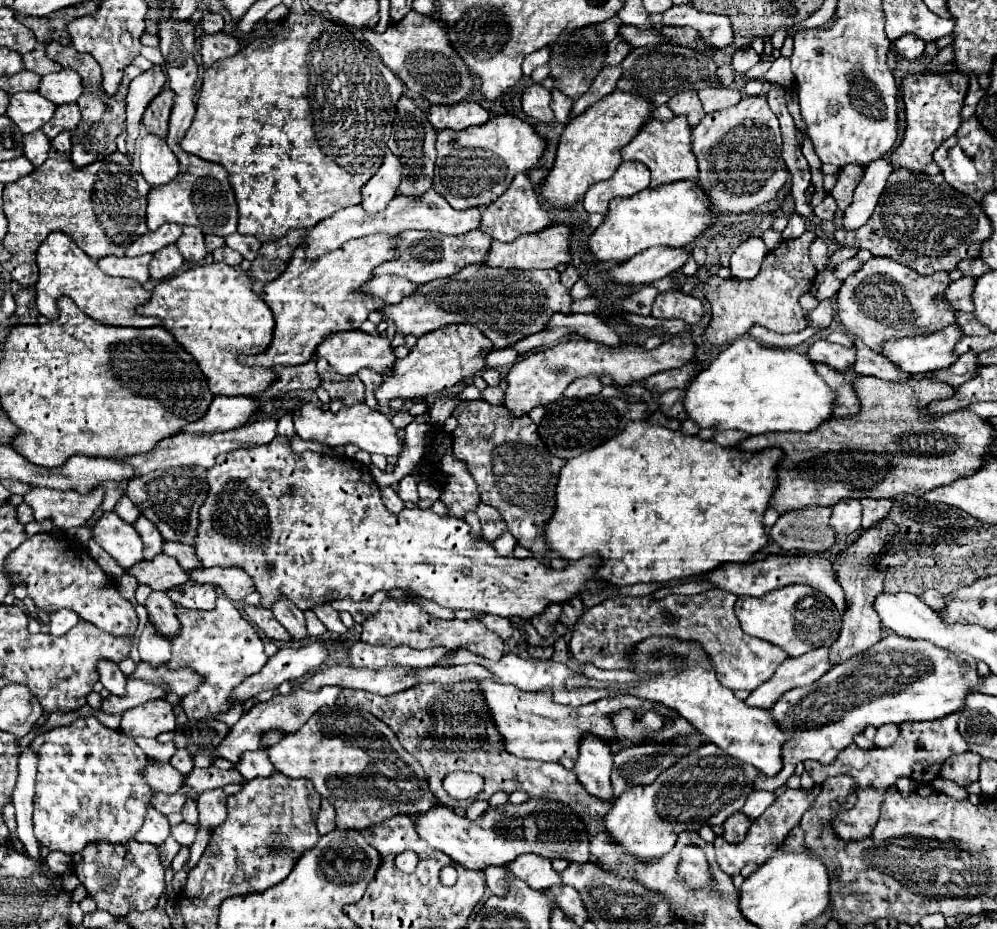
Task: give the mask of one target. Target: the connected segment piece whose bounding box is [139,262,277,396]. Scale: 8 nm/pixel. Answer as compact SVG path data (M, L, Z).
M207 264L179 272L153 290L153 298L139 308L161 318L163 326L189 350L209 380L213 394L261 396L277 378L273 368L249 368L239 364L241 354L261 354L273 338L273 314L261 296L253 292L247 272L227 264Z

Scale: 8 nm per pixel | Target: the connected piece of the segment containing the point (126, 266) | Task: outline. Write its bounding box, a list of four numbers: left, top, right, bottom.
[97,256,151,284]

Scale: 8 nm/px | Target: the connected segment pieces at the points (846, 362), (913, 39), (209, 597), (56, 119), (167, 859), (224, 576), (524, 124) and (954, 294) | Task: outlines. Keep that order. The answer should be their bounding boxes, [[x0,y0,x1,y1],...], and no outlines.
[[809,340,855,372],[893,34,925,60],[167,580,217,610],[41,104,81,140],[159,838,181,870],[215,568,255,600],[433,116,547,210],[945,276,975,312]]

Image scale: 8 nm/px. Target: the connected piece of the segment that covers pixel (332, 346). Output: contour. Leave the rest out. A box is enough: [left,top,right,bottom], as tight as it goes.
[317,332,397,376]

